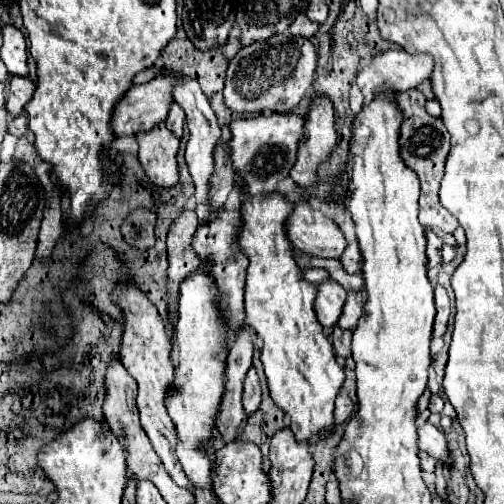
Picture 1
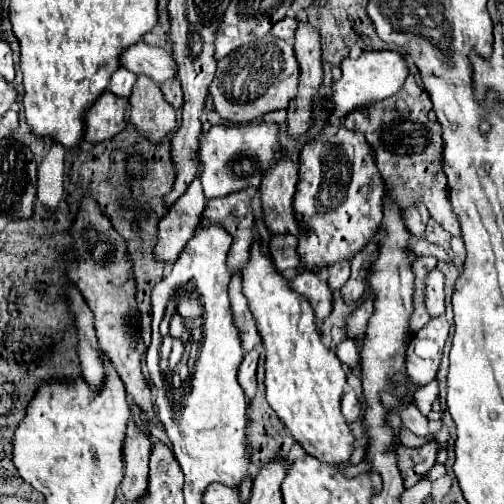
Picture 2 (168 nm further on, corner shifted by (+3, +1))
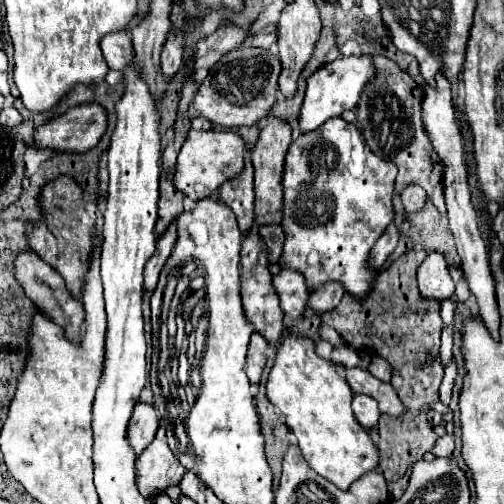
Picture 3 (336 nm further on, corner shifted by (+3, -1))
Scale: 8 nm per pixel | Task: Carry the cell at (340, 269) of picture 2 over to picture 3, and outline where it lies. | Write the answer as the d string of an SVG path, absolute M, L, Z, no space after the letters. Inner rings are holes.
M332 282L332 284L324 284L324 288L320 288L320 292L312 292L310 300L308 300L308 310L314 310L318 316L330 312L332 308L336 308L340 304L344 296L344 288L340 288L340 284Z

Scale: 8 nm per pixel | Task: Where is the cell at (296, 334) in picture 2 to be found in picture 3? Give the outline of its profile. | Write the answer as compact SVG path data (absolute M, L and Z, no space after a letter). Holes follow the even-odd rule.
M284 332L282 346L266 384L266 394L284 414L286 426L296 434L308 466L334 482L340 490L348 490L364 472L378 470L380 452L350 408L354 398L352 390L344 384L344 378L336 372L334 364L314 352L312 340Z

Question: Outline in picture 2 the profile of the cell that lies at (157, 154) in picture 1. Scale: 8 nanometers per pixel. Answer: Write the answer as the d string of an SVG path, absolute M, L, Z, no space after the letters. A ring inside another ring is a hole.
M138 76L138 82L134 84L128 120L152 144L160 144L160 140L176 130L174 108L166 104L160 88L144 76Z

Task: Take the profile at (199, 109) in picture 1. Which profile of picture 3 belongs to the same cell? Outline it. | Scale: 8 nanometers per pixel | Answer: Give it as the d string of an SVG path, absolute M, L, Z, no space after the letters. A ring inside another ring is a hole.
M124 30L106 34L100 40L100 50L102 50L102 56L110 70L122 70L132 60L130 36Z

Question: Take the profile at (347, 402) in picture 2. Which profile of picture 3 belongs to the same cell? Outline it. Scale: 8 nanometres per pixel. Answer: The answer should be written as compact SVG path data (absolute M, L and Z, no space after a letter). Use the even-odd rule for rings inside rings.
M356 394L354 402L352 402L352 410L356 420L366 428L372 430L378 426L378 418L380 418L380 410L374 398L366 396L366 394Z

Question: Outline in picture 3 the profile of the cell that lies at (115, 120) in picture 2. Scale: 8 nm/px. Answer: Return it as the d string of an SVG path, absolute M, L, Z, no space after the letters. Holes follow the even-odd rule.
M90 102L90 104L68 108L64 114L58 114L48 122L44 122L34 132L34 146L56 150L56 152L86 152L98 144L104 132L106 132L106 112L102 106Z

